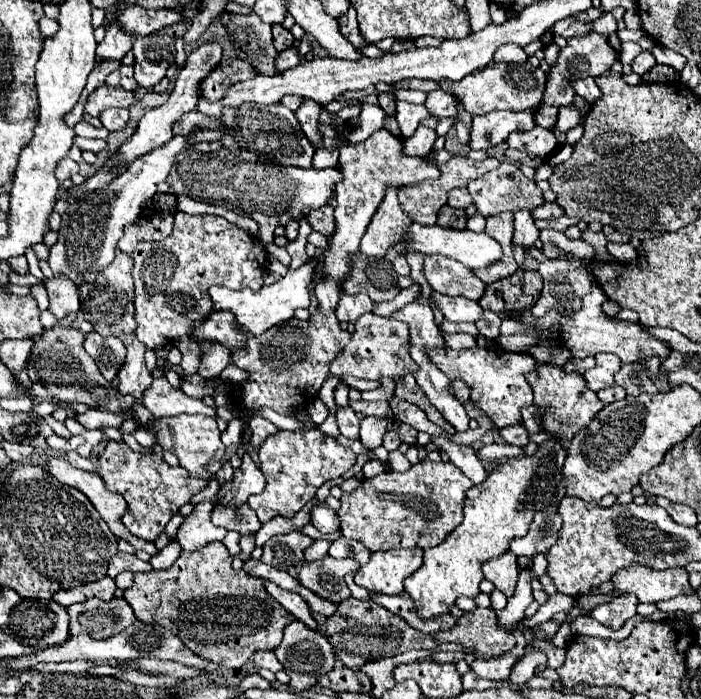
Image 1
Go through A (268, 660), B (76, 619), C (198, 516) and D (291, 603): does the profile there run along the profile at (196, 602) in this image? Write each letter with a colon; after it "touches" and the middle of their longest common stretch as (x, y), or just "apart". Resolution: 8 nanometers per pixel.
A: touches (263, 650)
B: touches (130, 607)
C: touches (202, 547)
D: touches (282, 606)

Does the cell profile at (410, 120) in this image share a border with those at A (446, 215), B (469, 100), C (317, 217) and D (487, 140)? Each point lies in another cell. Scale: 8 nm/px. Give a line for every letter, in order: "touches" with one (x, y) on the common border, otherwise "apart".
A: apart
B: apart
C: apart
D: apart

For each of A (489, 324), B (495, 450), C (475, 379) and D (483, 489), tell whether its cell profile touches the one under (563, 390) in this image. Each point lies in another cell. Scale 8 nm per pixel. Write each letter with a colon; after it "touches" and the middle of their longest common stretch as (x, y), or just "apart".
A: apart
B: apart
C: touches (529, 383)
D: touches (556, 436)

